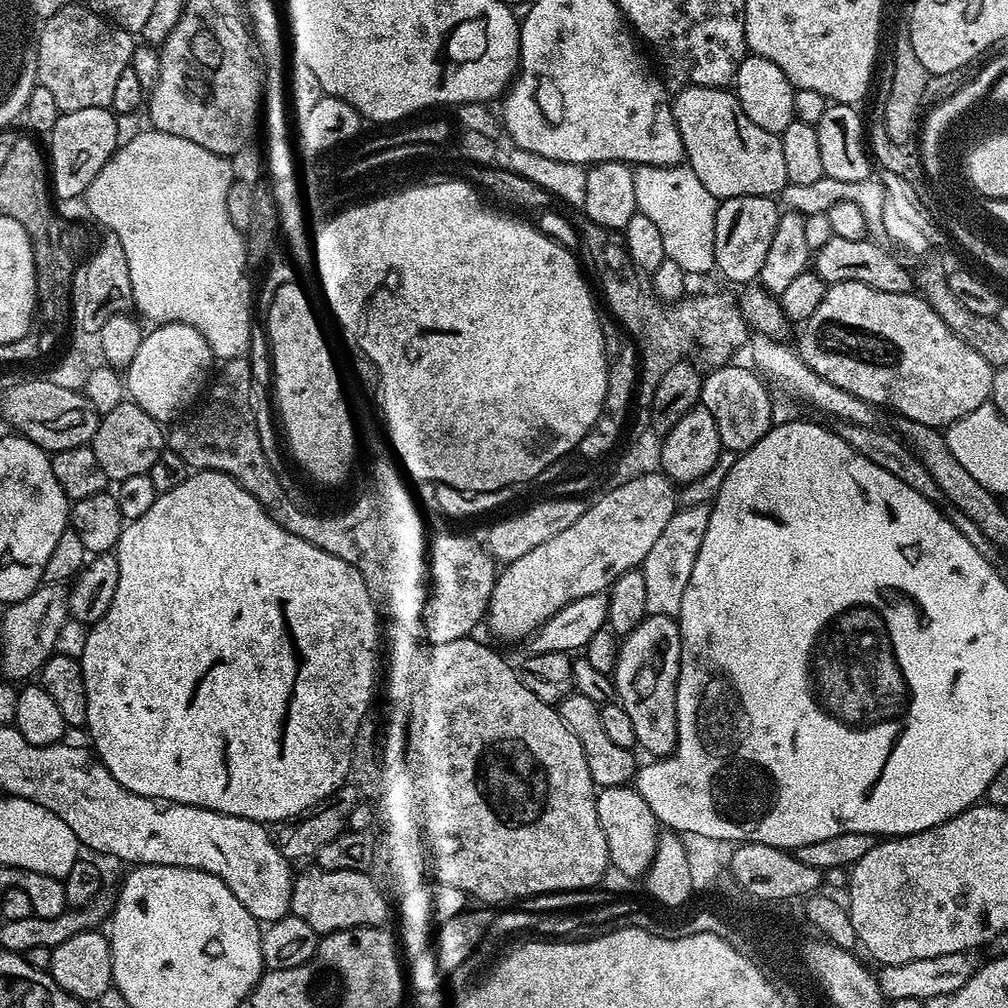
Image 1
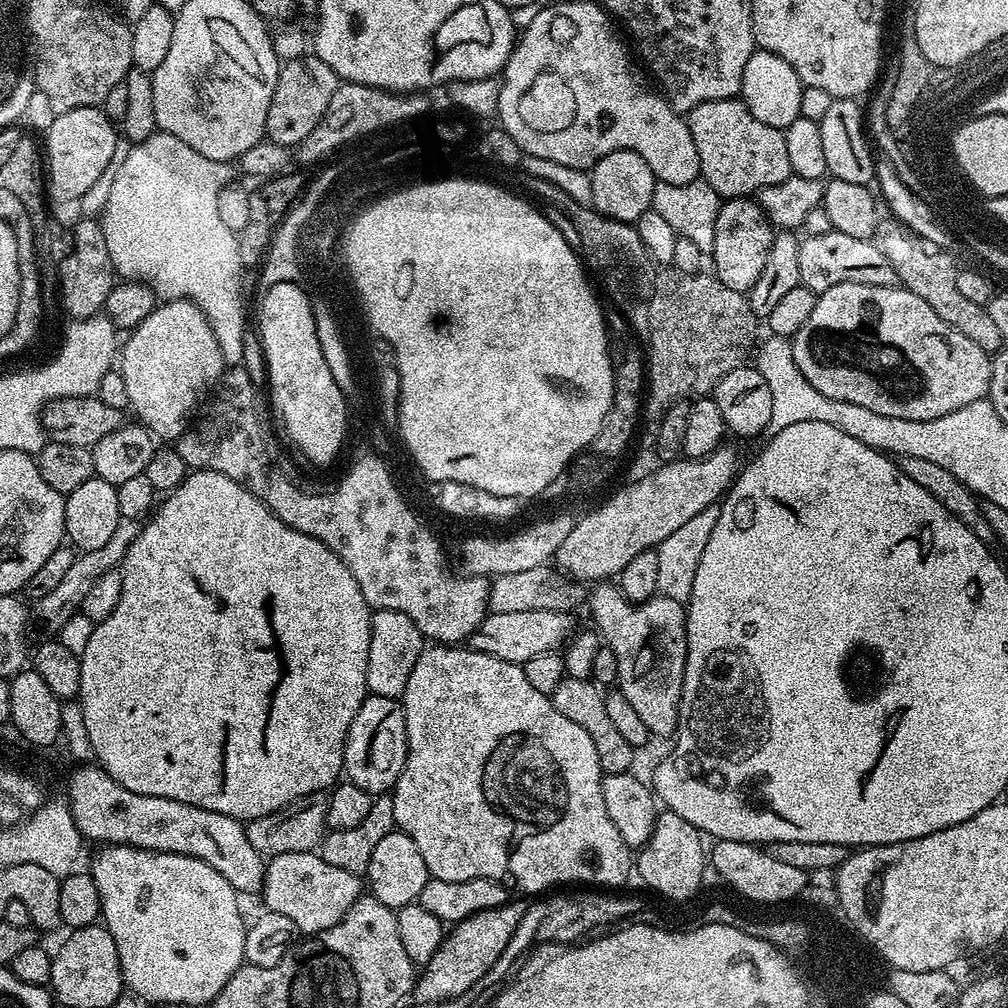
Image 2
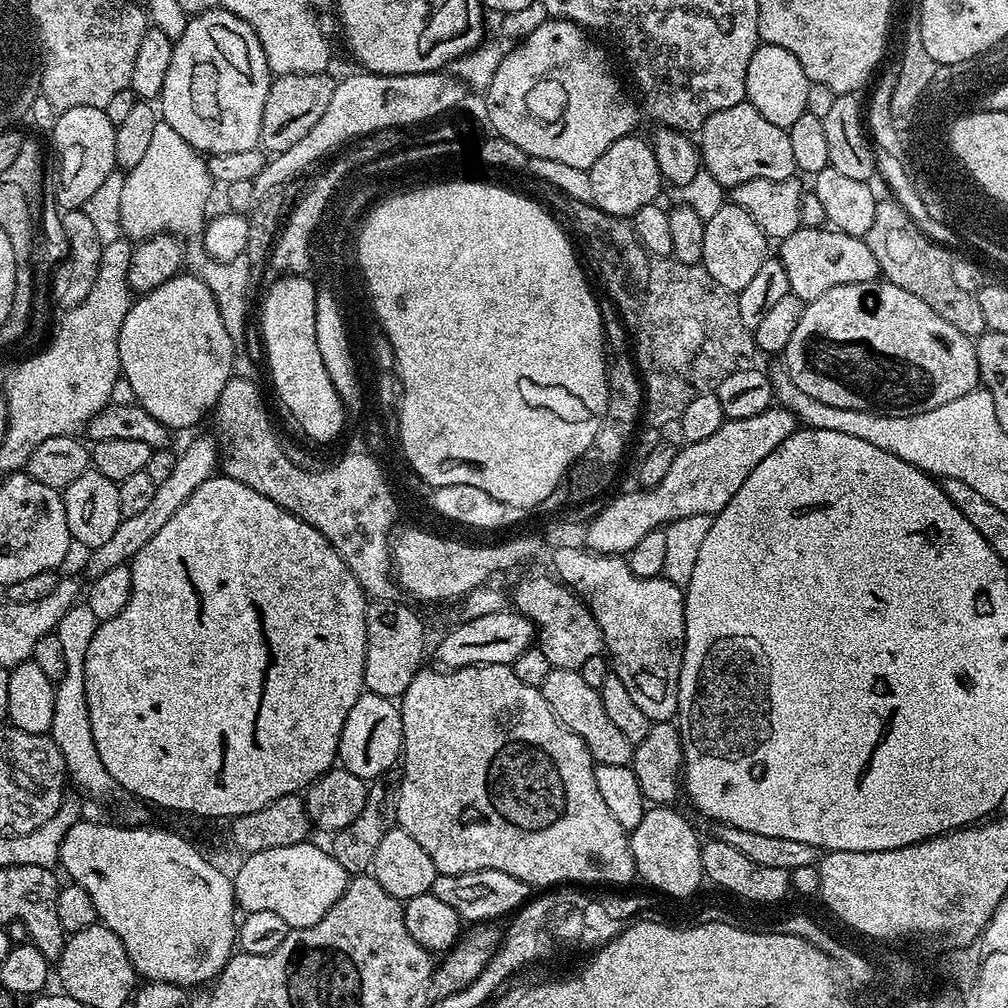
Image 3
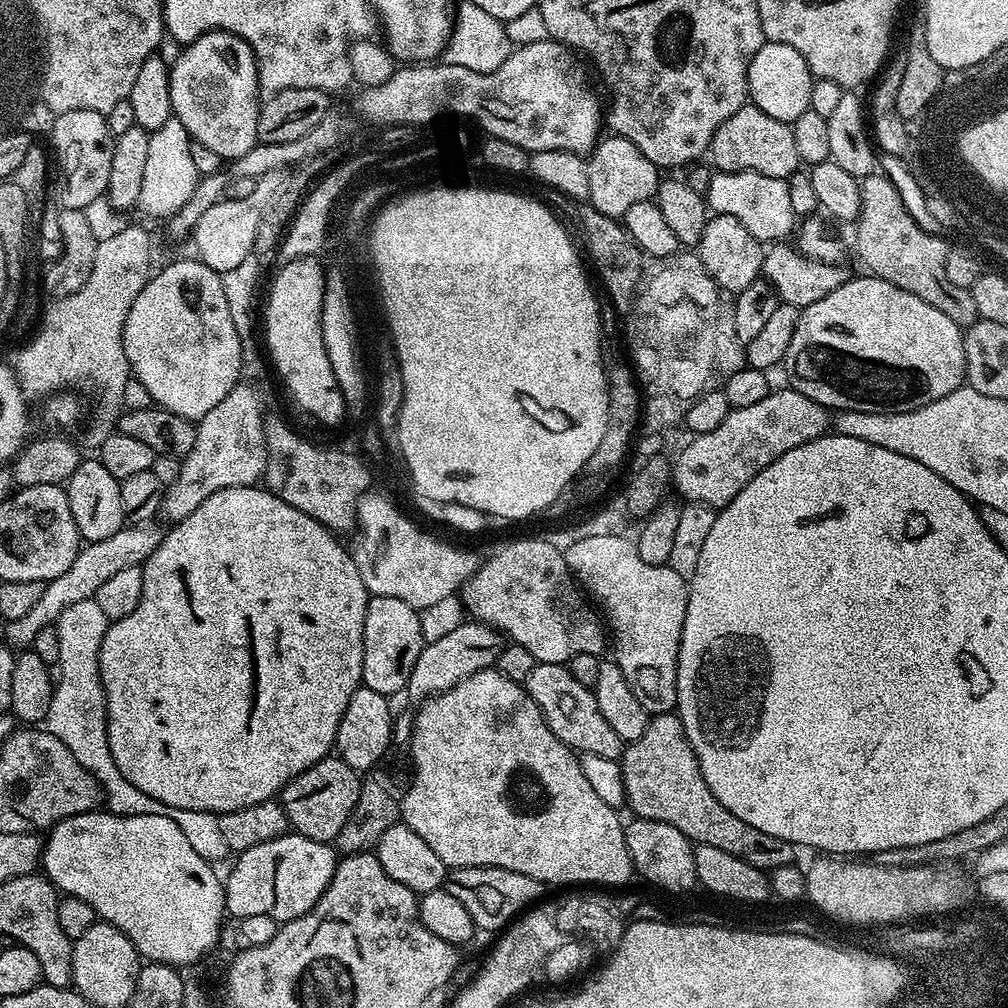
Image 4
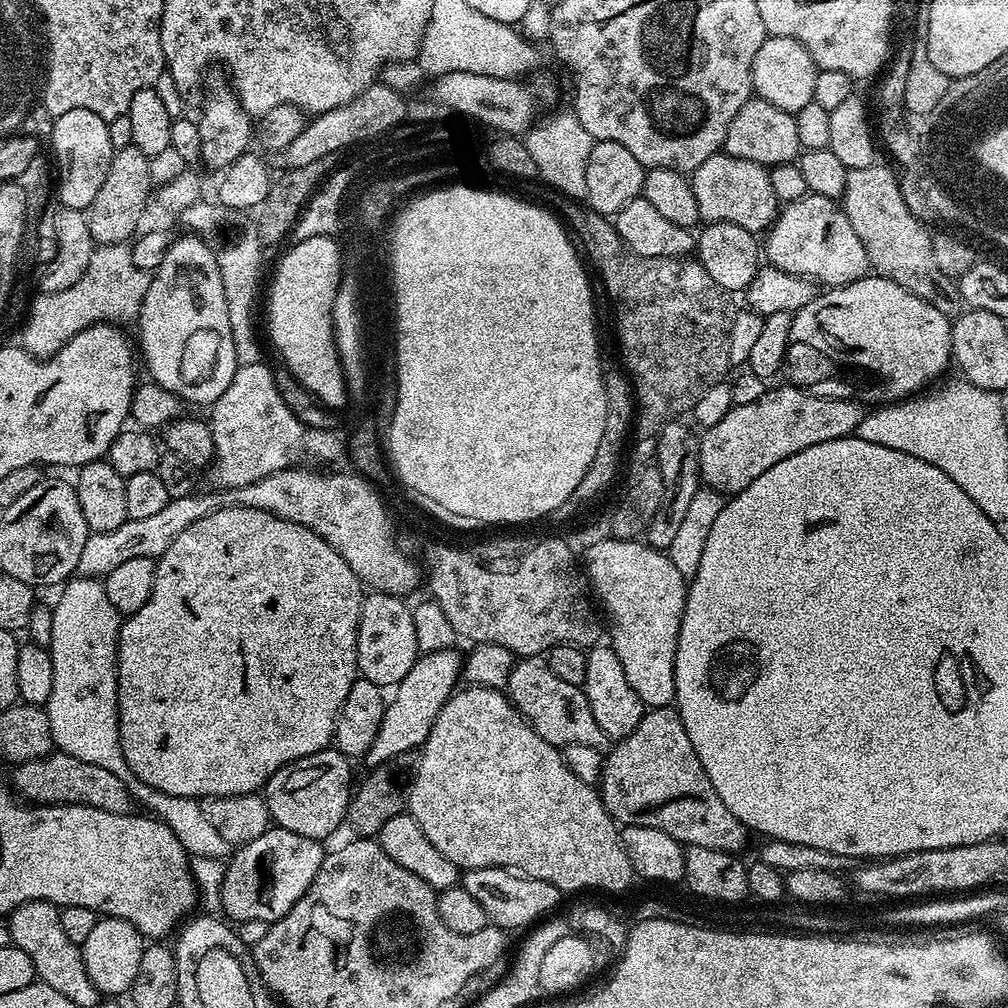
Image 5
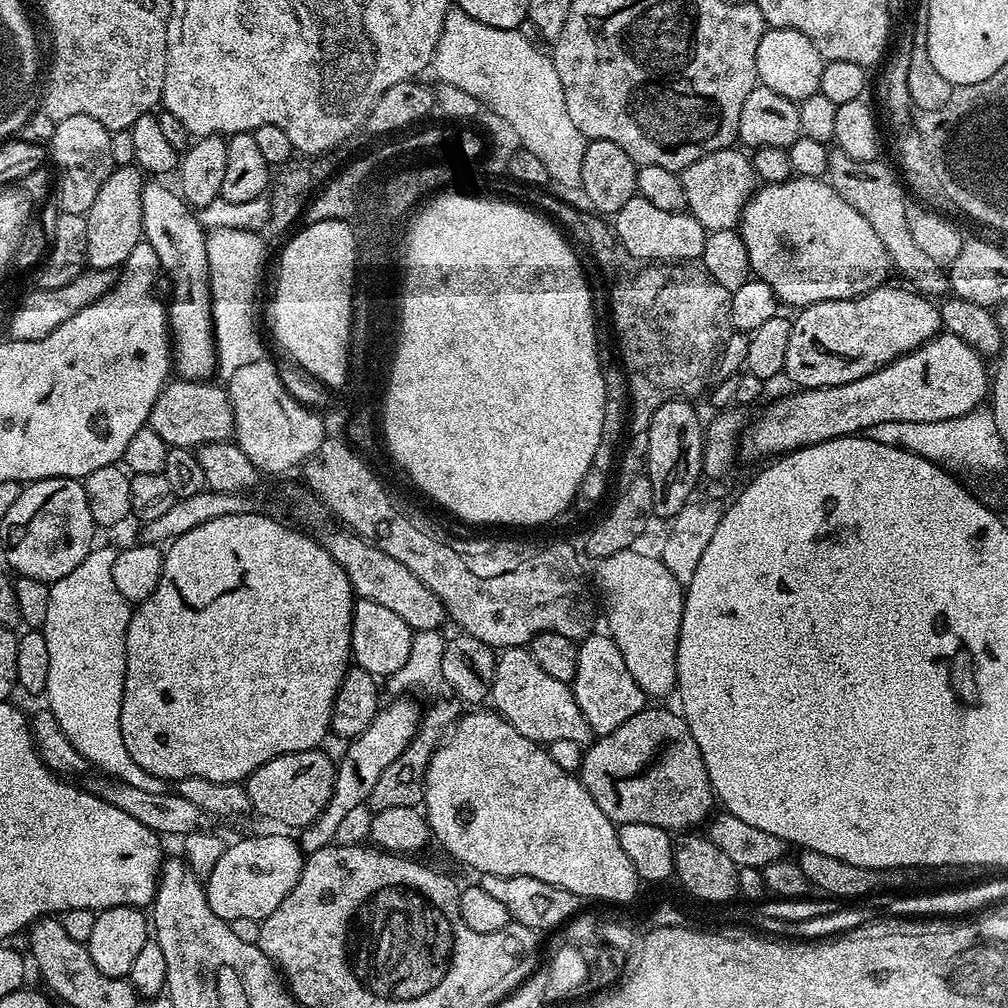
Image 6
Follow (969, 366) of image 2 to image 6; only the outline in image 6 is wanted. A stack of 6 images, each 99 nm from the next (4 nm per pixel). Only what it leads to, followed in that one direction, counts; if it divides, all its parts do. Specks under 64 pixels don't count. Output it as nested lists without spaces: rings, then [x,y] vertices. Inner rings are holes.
[[[888,287],[875,288],[853,300],[818,302],[809,308],[799,309],[792,320],[783,375],[789,376],[801,389],[842,386],[846,382],[866,378],[866,374],[884,368],[892,360],[921,348],[927,340],[933,340],[942,328],[939,307],[929,297],[912,291],[911,287]]]

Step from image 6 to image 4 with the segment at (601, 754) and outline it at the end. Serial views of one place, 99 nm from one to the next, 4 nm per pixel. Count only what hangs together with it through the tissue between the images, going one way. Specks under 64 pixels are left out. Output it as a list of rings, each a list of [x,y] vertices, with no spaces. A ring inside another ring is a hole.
[[[675,711],[662,712],[649,719],[642,738],[631,741],[620,757],[624,798],[631,815],[642,820],[670,822],[670,826],[682,830],[693,845],[705,844],[717,850],[726,850],[734,858],[742,858],[750,866],[761,870],[793,863],[797,858],[797,845],[786,838],[774,838],[754,826],[746,826],[742,818],[734,818],[718,798],[706,786],[698,758],[684,733],[684,727]]]

